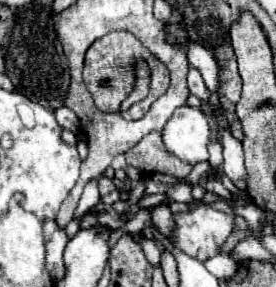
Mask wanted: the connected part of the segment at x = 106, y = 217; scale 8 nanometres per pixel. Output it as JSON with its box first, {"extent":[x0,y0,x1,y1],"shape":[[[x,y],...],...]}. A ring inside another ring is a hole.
{"extent":[92,202,130,228],"shape":[[[116,202],[116,204],[110,208],[110,212],[102,210],[102,212],[92,214],[92,216],[94,216],[98,222],[102,222],[102,224],[106,224],[106,226],[110,226],[110,228],[120,228],[120,226],[124,226],[124,222],[120,220],[120,214],[128,208],[128,204],[130,204],[130,202]]]}

